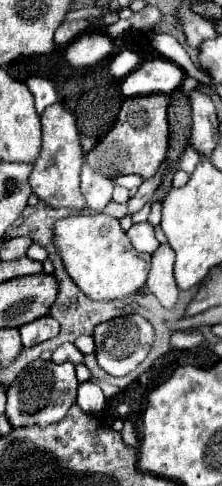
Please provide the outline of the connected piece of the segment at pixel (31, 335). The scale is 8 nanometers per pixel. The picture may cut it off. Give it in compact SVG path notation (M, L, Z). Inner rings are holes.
M42 316L20 328L24 346L36 346L40 342L46 342L46 340L54 338L58 332L60 332L60 324L52 316Z

